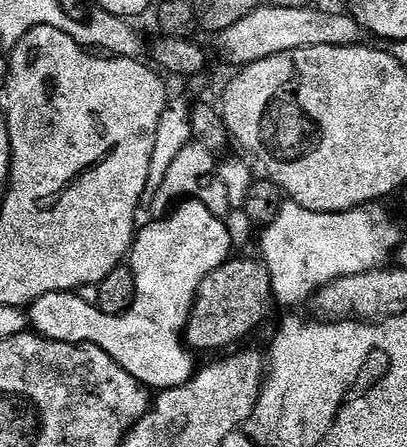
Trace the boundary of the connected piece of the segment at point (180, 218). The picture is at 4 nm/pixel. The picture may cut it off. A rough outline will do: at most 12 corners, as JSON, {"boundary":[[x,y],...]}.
{"boundary":[[183,200],[136,233],[124,314],[62,290],[29,326],[88,342],[155,392],[197,373],[185,335],[224,219]]}

